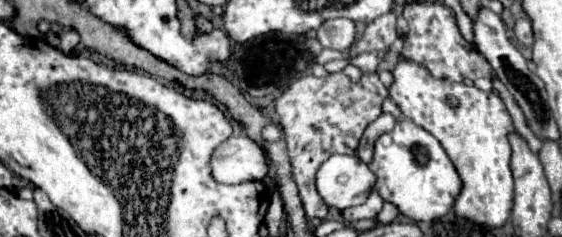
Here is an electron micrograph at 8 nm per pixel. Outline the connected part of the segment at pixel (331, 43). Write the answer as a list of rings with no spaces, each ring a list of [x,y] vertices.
[[[334,19],[326,21],[318,31],[316,37],[322,47],[336,49],[336,51],[346,51],[354,43],[356,35],[356,25],[350,19]]]

